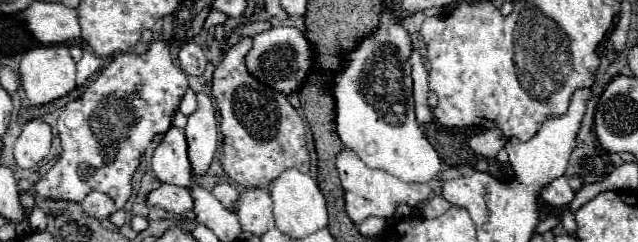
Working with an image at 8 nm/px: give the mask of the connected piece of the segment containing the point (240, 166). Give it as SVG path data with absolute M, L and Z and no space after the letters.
M244 37L228 49L224 61L214 71L212 95L222 115L220 131L224 135L224 145L220 163L224 167L224 173L238 185L266 187L290 167L308 173L310 157L306 149L304 121L300 113L290 105L286 95L258 83L246 71L244 57L250 47L252 39Z

